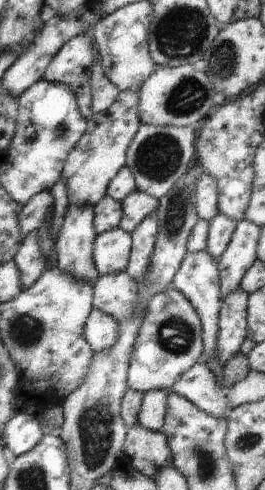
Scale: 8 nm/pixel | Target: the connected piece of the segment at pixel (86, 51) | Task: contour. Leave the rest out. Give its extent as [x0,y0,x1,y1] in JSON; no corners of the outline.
[42,32,98,120]

